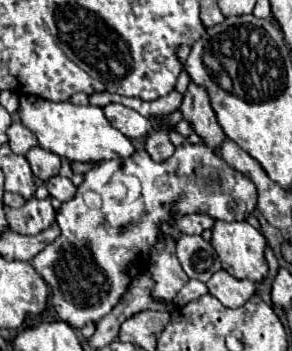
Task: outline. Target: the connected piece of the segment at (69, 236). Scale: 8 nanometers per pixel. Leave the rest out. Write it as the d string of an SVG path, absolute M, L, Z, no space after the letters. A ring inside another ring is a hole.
M182 144L176 148L170 160L154 162L146 150L136 150L130 160L104 160L86 172L84 182L78 186L74 200L62 204L56 214L56 222L62 230L58 240L50 242L34 260L32 266L46 280L52 294L52 304L60 318L68 322L72 328L82 328L88 322L98 322L106 316L116 302L126 292L128 284L136 274L140 274L150 260L150 248L160 236L158 222L170 222L170 212L176 208L176 218L192 212L208 214L216 220L224 222L244 222L256 208L258 192L254 182L242 172L234 170L224 162L224 158L206 144ZM134 176L140 182L140 192L134 194ZM86 192L96 192L102 200L100 208L88 208L84 202ZM106 222L108 228L100 228Z

